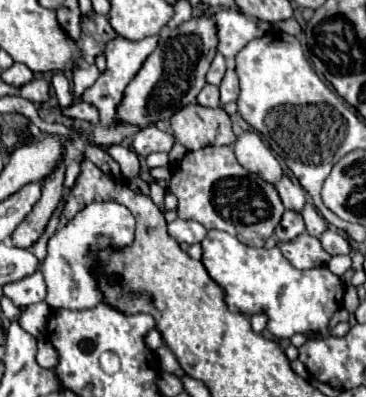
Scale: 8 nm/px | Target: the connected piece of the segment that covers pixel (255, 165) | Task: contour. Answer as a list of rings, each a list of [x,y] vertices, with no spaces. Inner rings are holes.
[[[254,130],[242,132],[236,136],[234,154],[236,160],[252,174],[262,176],[264,180],[276,184],[282,176],[282,166],[280,162],[272,156],[270,148],[260,140],[260,136]]]

